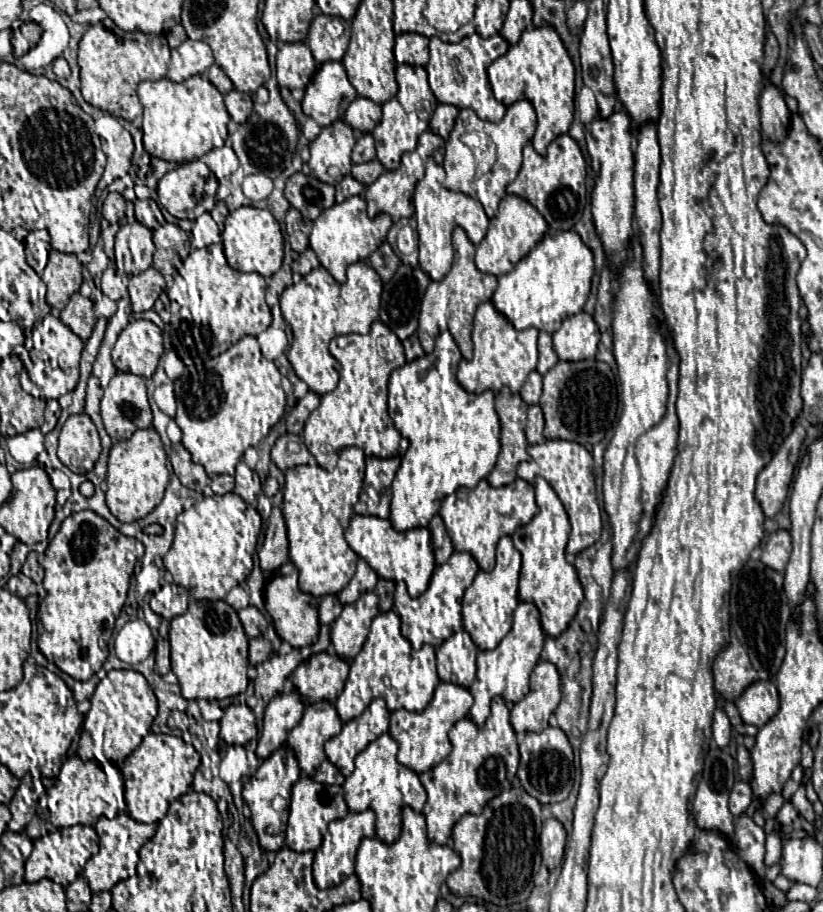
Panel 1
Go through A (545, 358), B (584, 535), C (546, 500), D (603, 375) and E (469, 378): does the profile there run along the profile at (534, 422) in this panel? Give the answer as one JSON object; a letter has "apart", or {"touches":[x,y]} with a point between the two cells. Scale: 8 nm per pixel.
{"A":"apart","B":{"touches":[539,442]},"C":"apart","D":{"touches":[544,420]},"E":"apart"}

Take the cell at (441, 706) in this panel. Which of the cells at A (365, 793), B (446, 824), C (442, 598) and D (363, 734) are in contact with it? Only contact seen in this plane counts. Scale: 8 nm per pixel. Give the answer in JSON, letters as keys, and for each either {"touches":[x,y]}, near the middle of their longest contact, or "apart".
{"A":{"touches":[397,752]},"B":{"touches":[450,745]},"C":"apart","D":{"touches":[389,721]}}

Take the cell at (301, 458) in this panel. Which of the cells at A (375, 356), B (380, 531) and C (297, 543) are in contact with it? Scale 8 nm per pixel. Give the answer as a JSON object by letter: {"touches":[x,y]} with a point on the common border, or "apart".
{"A":{"touches":[306,447]},"B":"apart","C":{"touches":[298,464]}}

